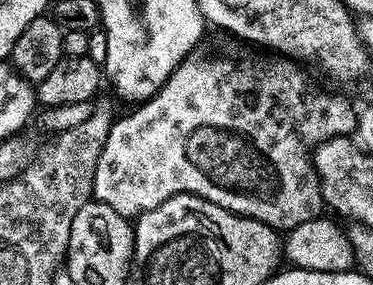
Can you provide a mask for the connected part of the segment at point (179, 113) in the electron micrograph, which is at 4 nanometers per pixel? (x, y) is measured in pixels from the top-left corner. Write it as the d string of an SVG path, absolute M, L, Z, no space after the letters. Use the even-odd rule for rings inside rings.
M226 38L221 44L212 44L208 49L197 50L184 57L180 65L170 74L170 78L159 90L155 92L151 100L143 101L133 110L129 116L124 116L115 121L110 130L110 134L106 138L106 142L102 146L102 154L98 158L98 166L94 174L94 186L92 194L100 203L110 206L114 210L118 210L118 214L129 218L141 216L143 212L154 210L154 206L162 206L162 202L166 202L166 198L182 194L188 188L200 188L200 180L196 180L196 176L192 176L192 170L196 170L198 174L202 174L202 178L206 182L210 182L216 188L222 188L220 182L216 184L216 180L234 180L234 176L228 172L230 162L238 162L238 166L242 168L242 182L244 182L244 198L252 198L256 202L256 140L258 144L276 160L276 164L280 166L280 174L282 174L282 190L284 196L276 198L276 200L264 200L264 202L256 202L256 220L268 224L271 228L277 230L291 230L302 226L302 222L310 222L317 219L321 215L320 211L325 211L326 205L323 198L323 191L320 189L319 174L316 173L316 167L313 164L314 149L317 145L325 143L328 139L334 139L336 136L346 136L357 131L357 109L352 109L352 104L344 96L339 96L336 92L327 92L324 88L312 84L312 80L303 72L301 65L292 58L281 58L276 54L260 54L264 56L255 56L251 47L245 46L239 39Z

